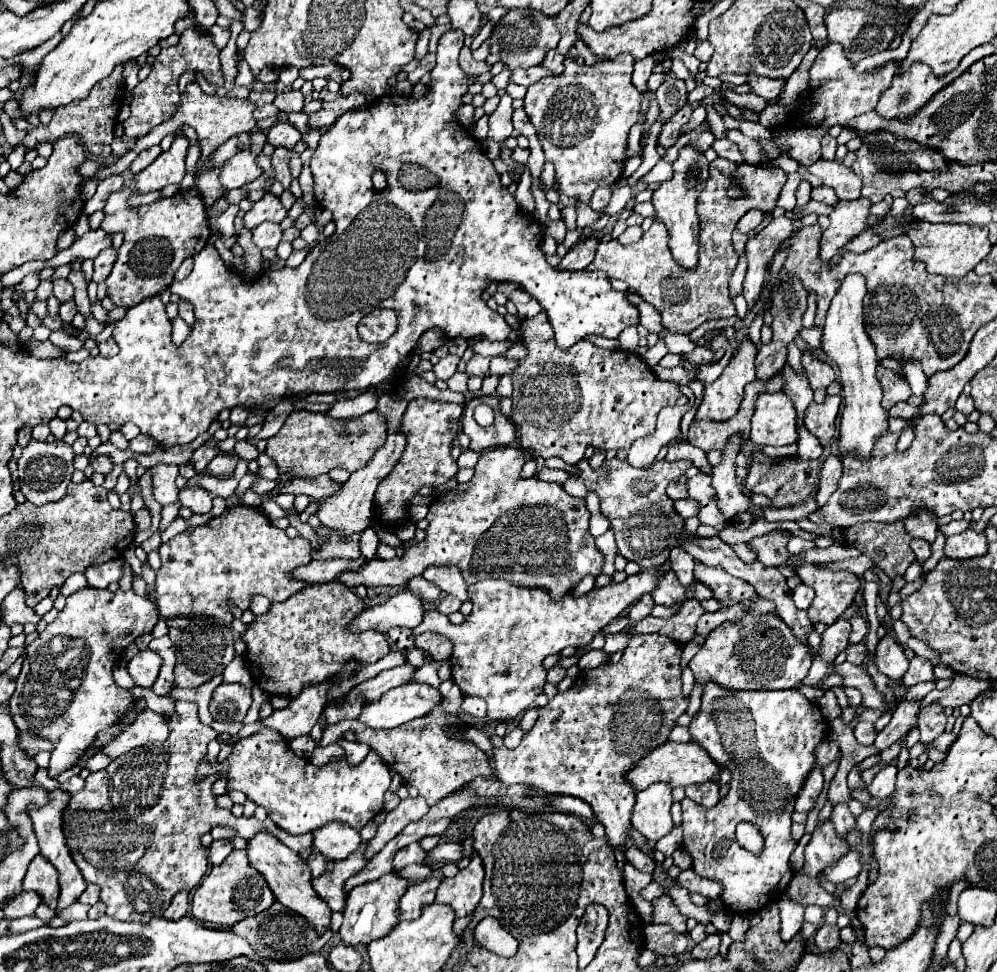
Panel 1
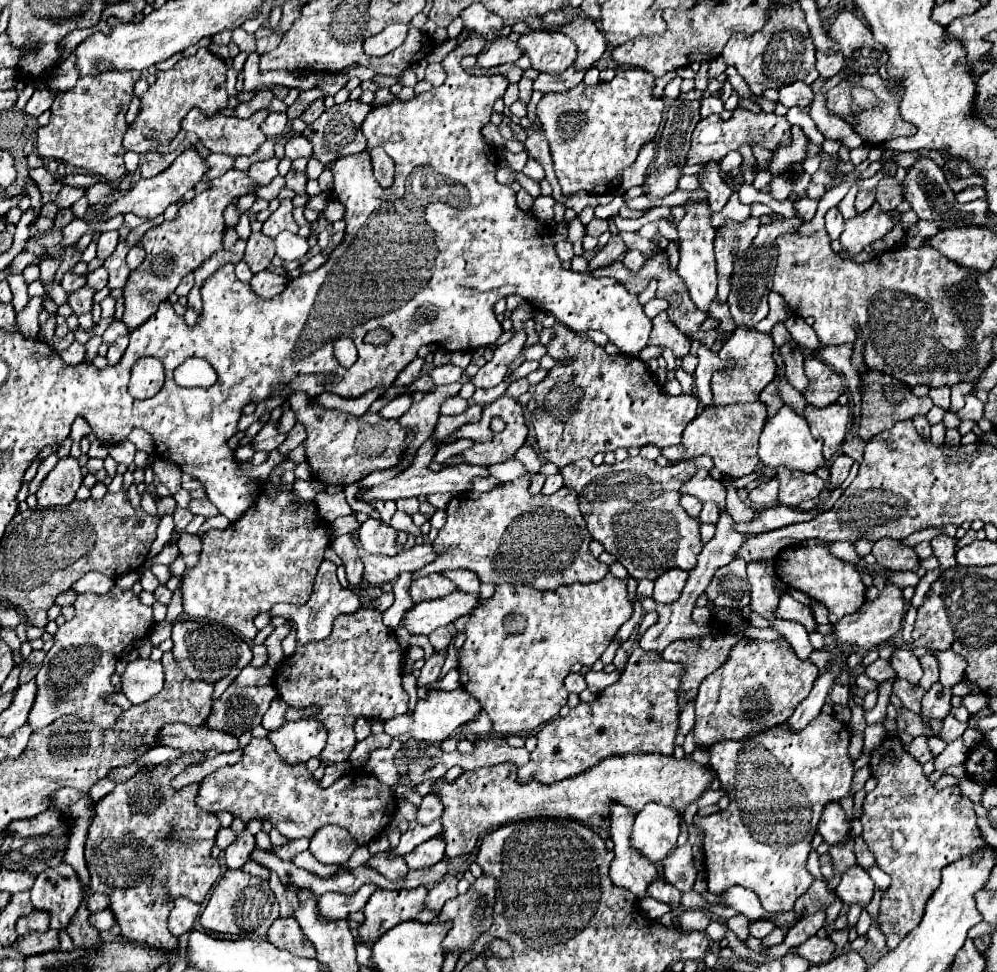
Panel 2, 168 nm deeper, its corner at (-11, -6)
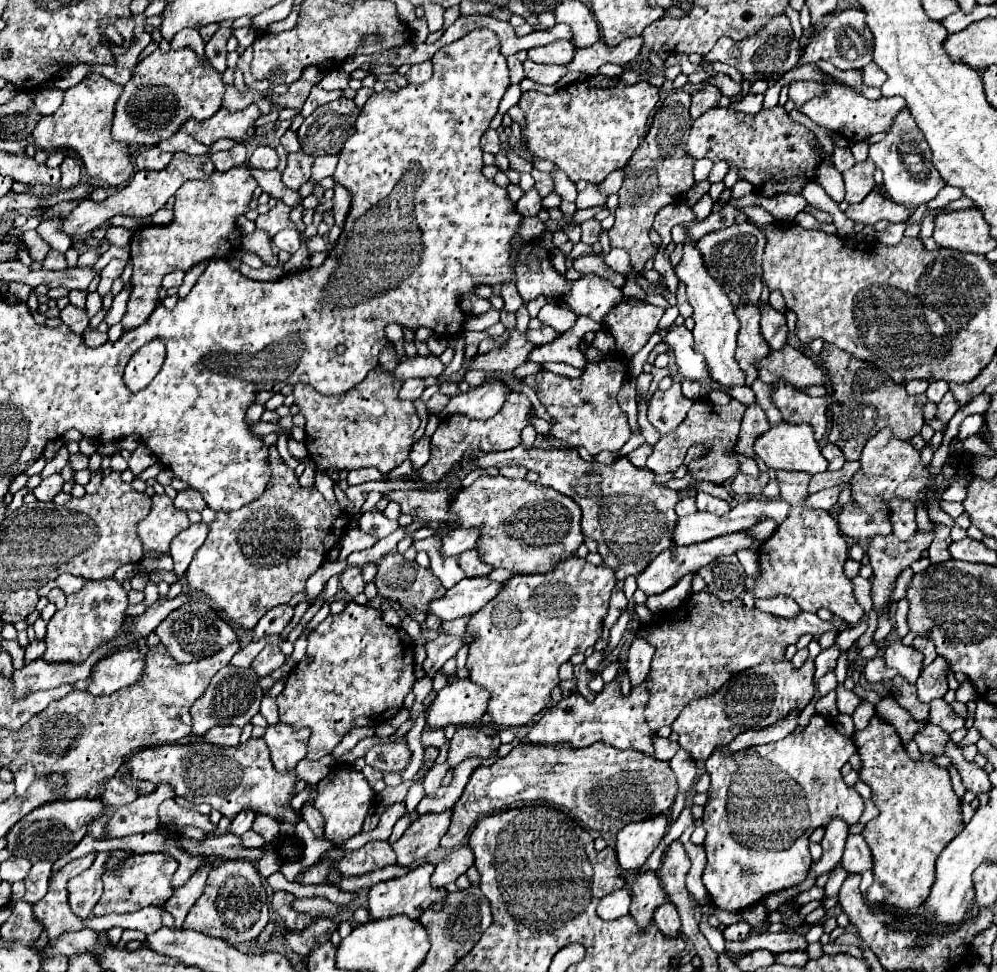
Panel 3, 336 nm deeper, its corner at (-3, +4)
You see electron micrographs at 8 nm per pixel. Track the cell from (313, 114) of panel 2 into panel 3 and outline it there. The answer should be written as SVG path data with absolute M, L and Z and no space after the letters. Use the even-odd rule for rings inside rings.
M313 85L311 95L307 97L307 101L305 101L303 109L301 109L301 115L303 115L303 117L307 117L307 115L309 115L311 111L315 111L317 107L327 105L327 103L331 103L331 101L339 99L341 95L343 95L343 91L325 91L325 89L321 89L319 85Z

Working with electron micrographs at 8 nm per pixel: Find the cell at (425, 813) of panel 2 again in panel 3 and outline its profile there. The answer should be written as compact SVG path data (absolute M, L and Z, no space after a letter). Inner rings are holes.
M445 761L445 763L435 765L435 767L427 773L427 777L425 777L425 781L423 781L423 785L425 785L425 793L427 793L427 795L435 793L435 791L441 787L441 779L447 775L449 769L451 769L451 767L449 767L449 763Z

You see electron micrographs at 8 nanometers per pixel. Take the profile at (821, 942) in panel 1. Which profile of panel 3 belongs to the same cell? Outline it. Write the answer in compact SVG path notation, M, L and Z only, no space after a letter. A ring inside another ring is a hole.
M783 931L783 933L751 933L743 941L725 941L725 951L731 955L747 955L757 949L767 949L771 953L783 953L783 951L805 951L807 941L797 931Z

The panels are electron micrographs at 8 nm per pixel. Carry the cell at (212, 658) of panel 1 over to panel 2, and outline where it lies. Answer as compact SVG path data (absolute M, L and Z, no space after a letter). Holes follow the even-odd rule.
M177 621L173 623L173 635L171 635L175 647L171 653L175 655L175 661L185 671L185 675L191 681L205 681L205 683L217 683L219 679L227 677L233 669L243 669L251 663L251 647L233 631L225 629L217 623L205 623L205 621Z

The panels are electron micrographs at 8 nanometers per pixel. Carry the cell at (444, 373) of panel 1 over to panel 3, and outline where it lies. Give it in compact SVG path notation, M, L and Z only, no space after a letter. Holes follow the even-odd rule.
M413 357L413 359L405 359L395 371L393 371L393 377L401 379L401 381L407 381L407 379L413 379L413 377L439 377L443 373L445 365L441 363L439 357Z

